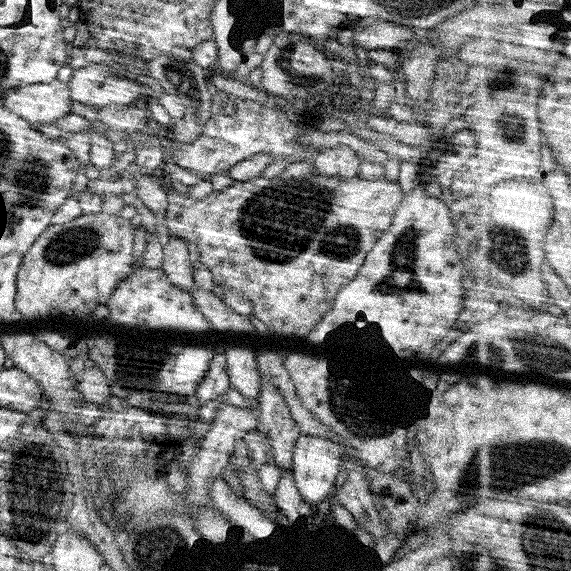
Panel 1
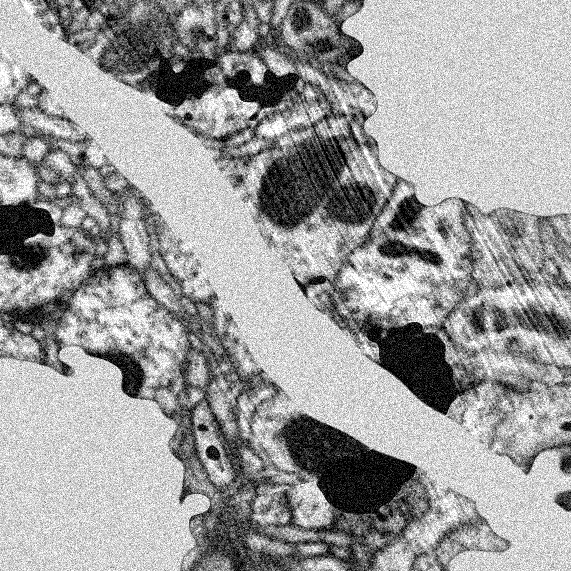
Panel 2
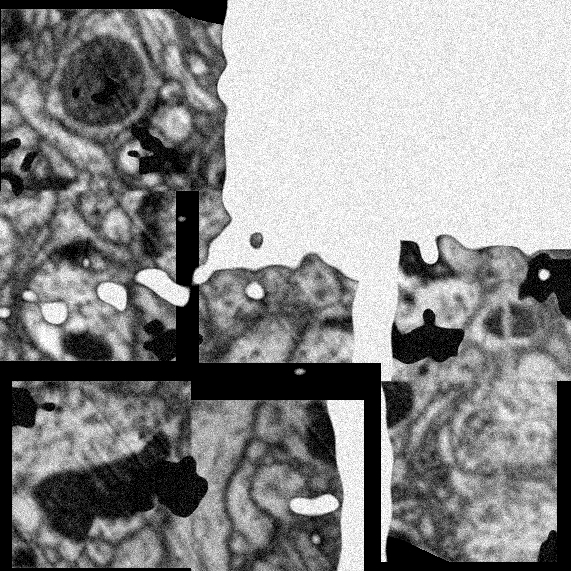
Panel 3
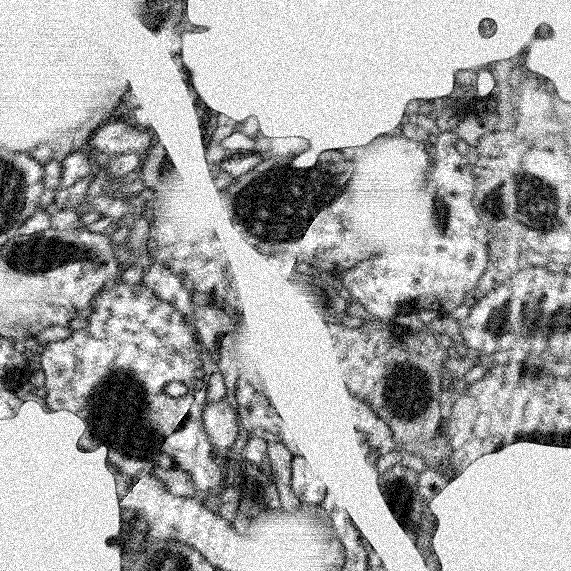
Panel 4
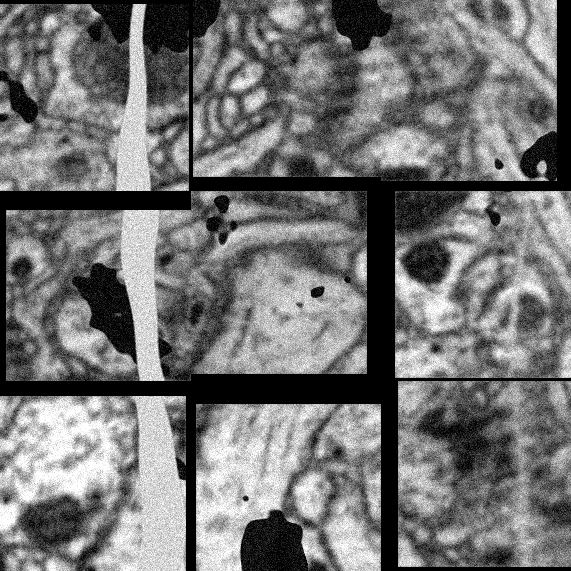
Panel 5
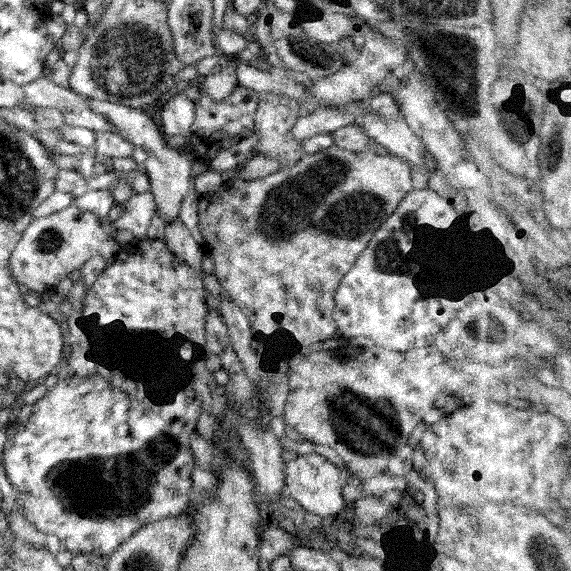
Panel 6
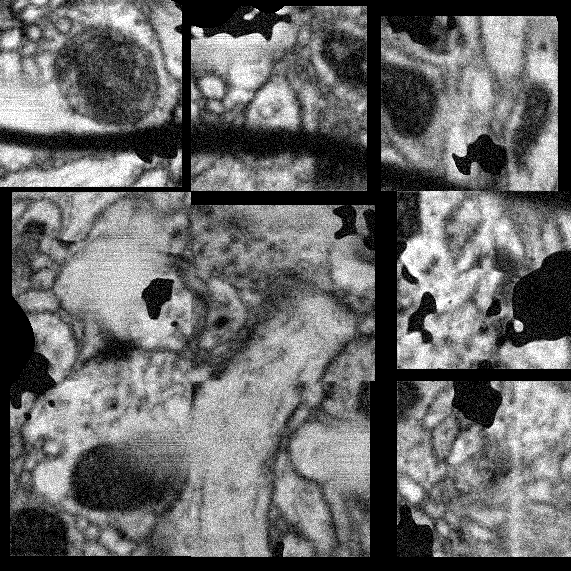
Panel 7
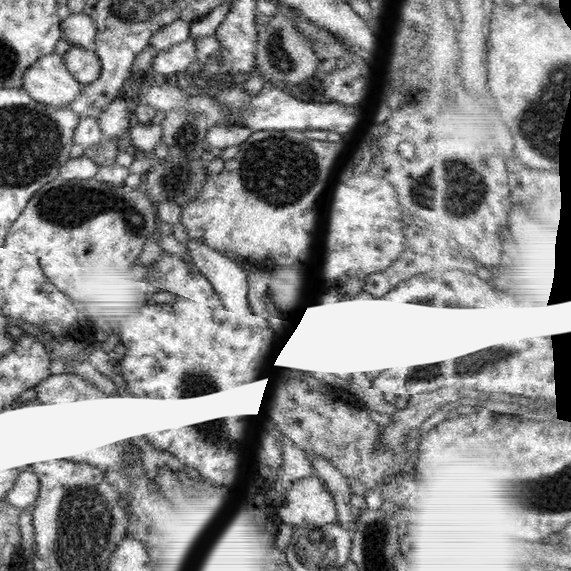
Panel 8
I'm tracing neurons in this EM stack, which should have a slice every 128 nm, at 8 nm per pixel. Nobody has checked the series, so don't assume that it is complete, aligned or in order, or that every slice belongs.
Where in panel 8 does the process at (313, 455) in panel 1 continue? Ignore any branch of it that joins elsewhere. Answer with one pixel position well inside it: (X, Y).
(311, 504)

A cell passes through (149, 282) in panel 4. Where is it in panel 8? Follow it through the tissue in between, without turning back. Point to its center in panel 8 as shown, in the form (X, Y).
(231, 282)

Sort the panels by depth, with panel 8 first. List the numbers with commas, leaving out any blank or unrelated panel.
8, 4, 1, 2, 6, 3, 7, 5

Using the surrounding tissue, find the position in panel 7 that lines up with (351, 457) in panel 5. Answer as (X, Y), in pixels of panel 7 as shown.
(344, 402)

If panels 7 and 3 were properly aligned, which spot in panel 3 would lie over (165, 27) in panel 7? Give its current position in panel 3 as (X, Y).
(156, 26)

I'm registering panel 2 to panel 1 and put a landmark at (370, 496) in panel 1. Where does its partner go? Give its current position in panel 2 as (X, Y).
(367, 521)

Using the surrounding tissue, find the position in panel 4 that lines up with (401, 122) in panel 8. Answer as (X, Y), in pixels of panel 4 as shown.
(474, 138)

